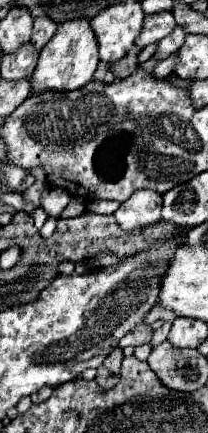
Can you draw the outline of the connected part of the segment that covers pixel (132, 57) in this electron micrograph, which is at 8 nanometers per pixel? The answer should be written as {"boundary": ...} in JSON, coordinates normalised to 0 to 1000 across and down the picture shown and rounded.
{"boundary":[[[644,109],[644,113],[625,113],[625,122],[587,141],[529,150],[548,178],[625,178],[654,164],[654,132],[663,132],[663,122],[673,118]]]}

